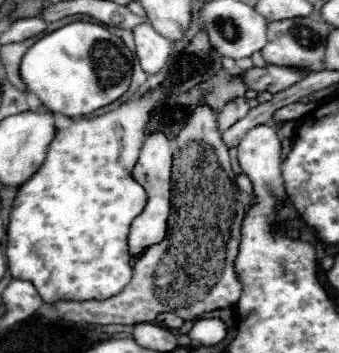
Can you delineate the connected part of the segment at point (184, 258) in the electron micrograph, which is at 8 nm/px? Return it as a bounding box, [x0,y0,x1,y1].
[54,105,244,325]

